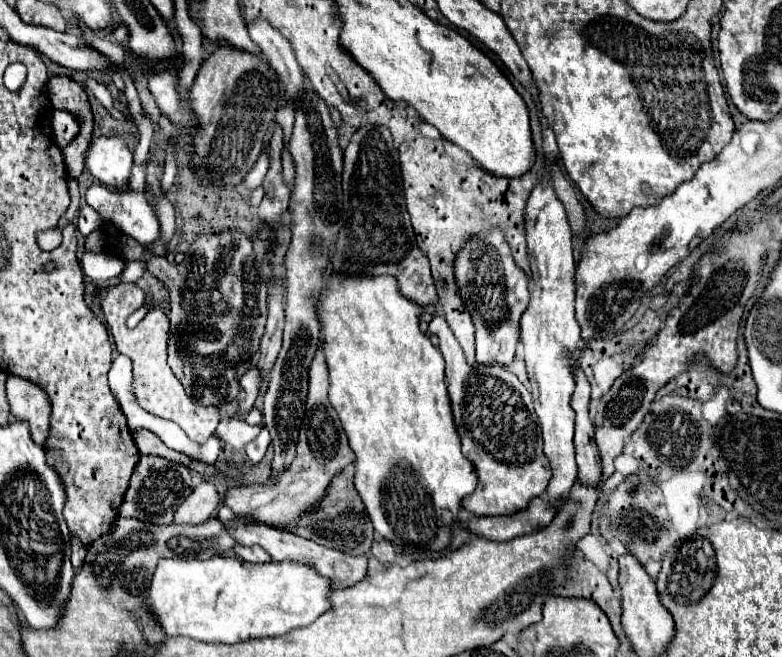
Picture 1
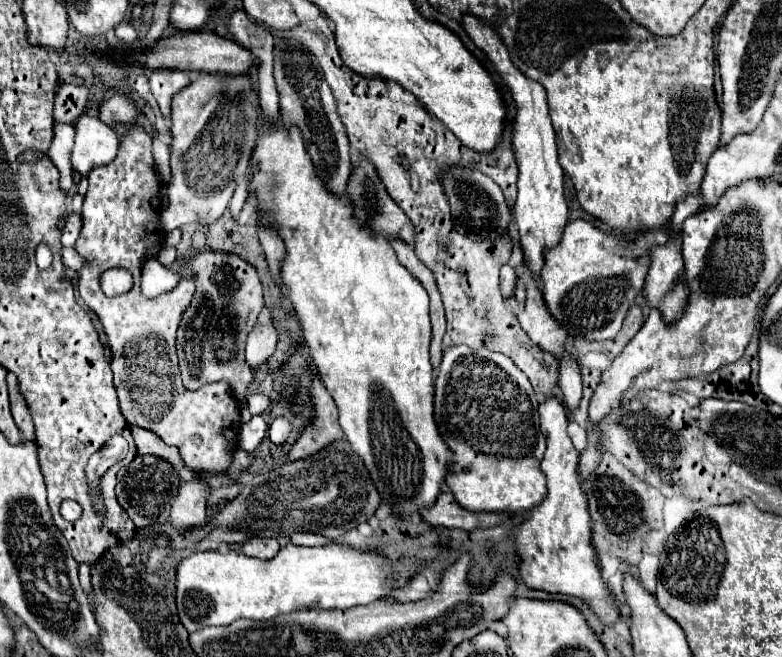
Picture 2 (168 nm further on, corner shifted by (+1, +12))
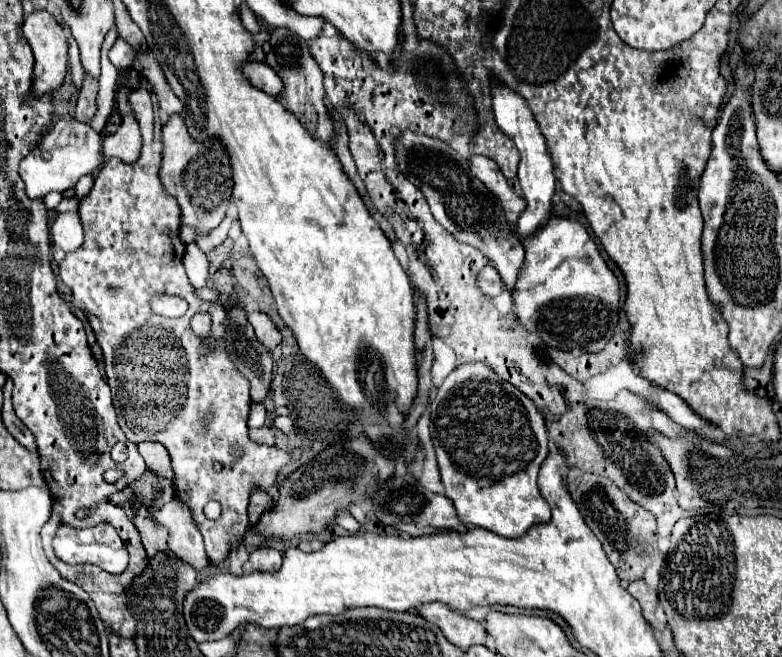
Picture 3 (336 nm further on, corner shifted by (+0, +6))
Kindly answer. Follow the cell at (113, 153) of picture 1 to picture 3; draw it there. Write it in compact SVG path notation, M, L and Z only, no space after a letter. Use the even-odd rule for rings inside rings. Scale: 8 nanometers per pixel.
M58 119L52 129L42 137L38 149L34 149L20 163L20 177L26 183L26 195L30 199L38 199L50 191L62 193L74 187L82 175L98 171L104 163L102 141L102 133L94 131L88 123L80 123L76 119Z

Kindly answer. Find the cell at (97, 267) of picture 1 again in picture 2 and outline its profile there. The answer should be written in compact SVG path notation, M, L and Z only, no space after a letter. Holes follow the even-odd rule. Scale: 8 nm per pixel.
M69 211L63 223L63 245L65 247L75 247L75 241L81 231L81 213L79 211Z

